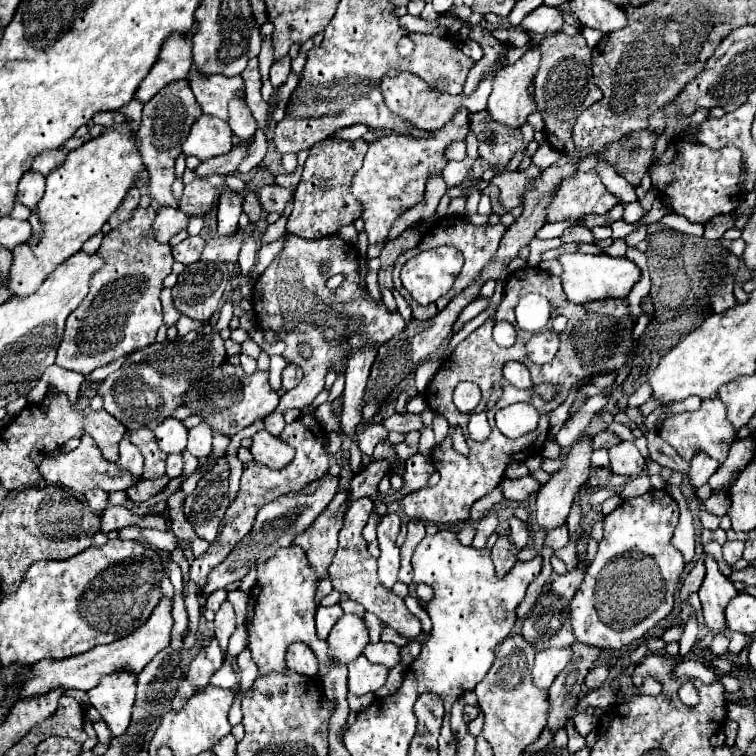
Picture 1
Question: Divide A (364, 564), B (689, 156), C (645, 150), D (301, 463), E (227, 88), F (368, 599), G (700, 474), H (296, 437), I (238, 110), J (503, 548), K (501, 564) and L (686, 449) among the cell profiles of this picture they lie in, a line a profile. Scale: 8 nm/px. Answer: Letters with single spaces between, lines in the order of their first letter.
A F
B
C
D H
E
G
I
J K
L

